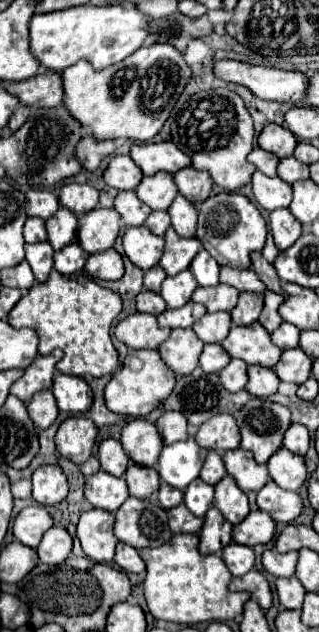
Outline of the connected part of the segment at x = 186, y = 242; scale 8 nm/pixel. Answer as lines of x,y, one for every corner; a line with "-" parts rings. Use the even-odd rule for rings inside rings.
173,227
167,229
163,239
165,239
165,253
163,253
159,265
165,269
167,275
177,275
179,271
185,271
189,267
189,263
193,261
193,257
197,255
197,251
201,249
199,239
179,237

